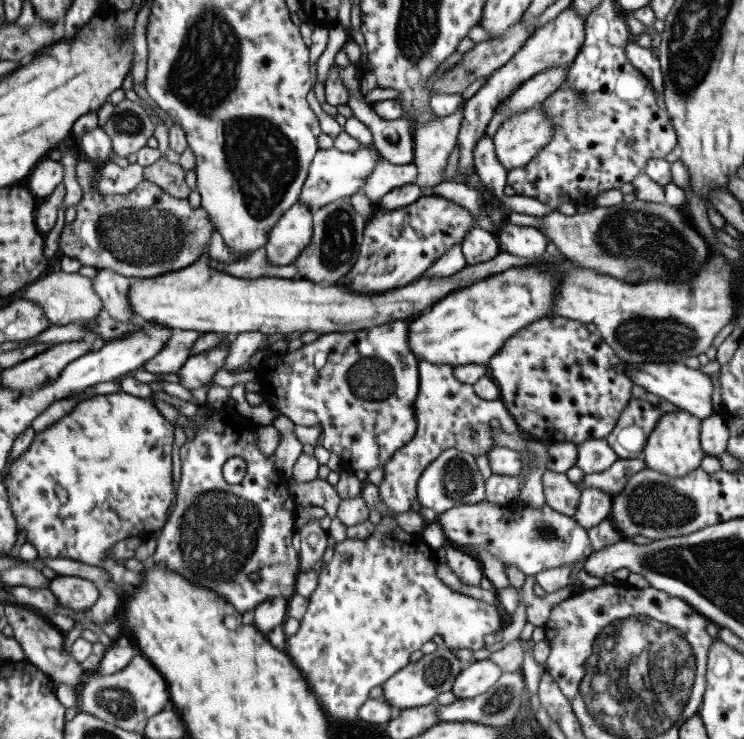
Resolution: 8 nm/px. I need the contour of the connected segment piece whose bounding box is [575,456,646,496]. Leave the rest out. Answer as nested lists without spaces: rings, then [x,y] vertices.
[[[641,456],[632,459],[617,458],[611,466],[601,472],[585,474],[581,483],[575,484],[581,491],[583,488],[597,488],[611,496],[619,493],[627,480],[641,469],[645,469]]]

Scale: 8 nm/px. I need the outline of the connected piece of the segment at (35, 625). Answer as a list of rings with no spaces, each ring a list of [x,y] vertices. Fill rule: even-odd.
[[[15,604],[4,605],[4,616],[6,624],[13,629],[12,637],[19,643],[23,651],[24,659],[38,668],[44,675],[47,675],[54,684],[65,683],[76,690],[81,686],[87,672],[83,670],[78,662],[65,652],[63,648],[63,632],[59,632],[55,627],[51,628],[51,624],[45,624],[45,619],[41,616],[35,616],[27,609],[15,608]]]

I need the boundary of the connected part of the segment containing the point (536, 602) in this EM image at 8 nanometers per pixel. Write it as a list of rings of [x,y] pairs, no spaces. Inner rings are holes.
[[[527,576],[521,589],[526,621],[531,623],[535,628],[541,628],[542,625],[545,624],[551,613],[551,608],[553,608],[557,602],[565,600],[565,598],[569,597],[569,595],[573,595],[573,593],[581,593],[581,591],[583,591],[583,588],[572,583],[561,590],[546,593],[545,596],[539,597],[533,594],[533,585],[535,585],[535,578],[533,578],[533,576]]]

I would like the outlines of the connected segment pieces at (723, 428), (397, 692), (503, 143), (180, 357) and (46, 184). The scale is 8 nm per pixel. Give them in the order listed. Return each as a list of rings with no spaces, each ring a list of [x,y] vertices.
[[[711,414],[700,420],[699,442],[706,455],[719,456],[727,445],[728,428],[721,414]]]
[[[440,646],[429,654],[422,654],[416,662],[408,662],[396,673],[381,683],[382,700],[385,700],[395,711],[429,705],[441,692],[451,690],[453,679],[459,674],[459,661],[454,652]]]
[[[541,103],[505,119],[492,137],[499,164],[509,169],[522,167],[550,142],[554,134]]]
[[[171,329],[169,339],[161,350],[142,365],[142,368],[151,374],[173,374],[183,366],[189,358],[189,347],[199,337],[195,330]]]
[[[44,156],[27,176],[28,191],[37,201],[43,200],[61,183],[62,176],[63,167],[60,162]]]

